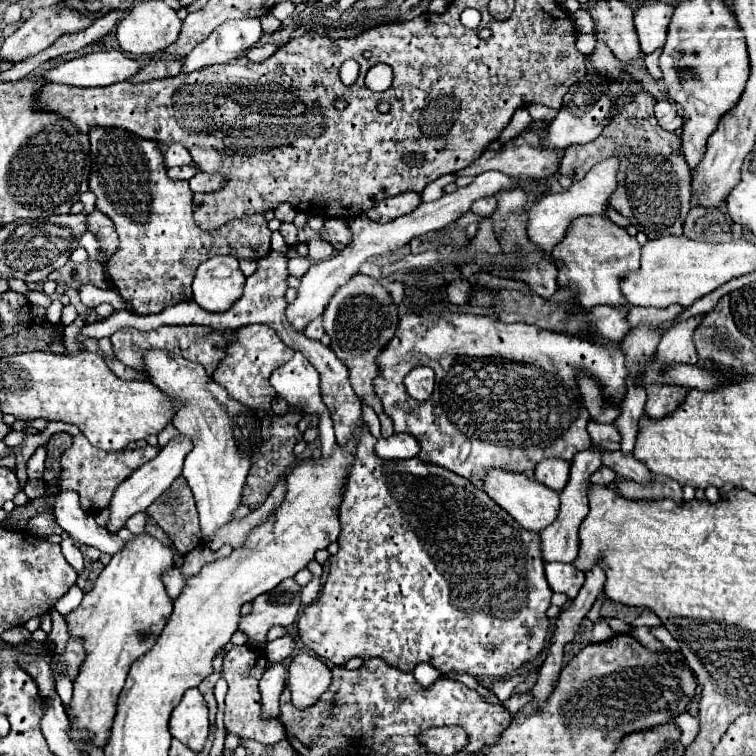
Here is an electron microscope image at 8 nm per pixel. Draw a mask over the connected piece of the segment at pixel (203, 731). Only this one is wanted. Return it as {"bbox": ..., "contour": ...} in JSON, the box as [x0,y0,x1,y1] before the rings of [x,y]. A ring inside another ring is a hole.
{"bbox":[169,689,209,751],"contour":[[[199,689],[185,691],[181,703],[173,709],[169,731],[175,739],[185,743],[193,751],[201,751],[209,735],[207,703]]]}

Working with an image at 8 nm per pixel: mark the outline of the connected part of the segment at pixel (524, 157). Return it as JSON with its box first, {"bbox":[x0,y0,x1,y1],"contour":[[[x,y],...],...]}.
{"bbox":[457,121,563,181],"contour":[[[533,121],[523,135],[511,139],[499,151],[485,151],[477,161],[459,171],[457,175],[478,175],[487,171],[487,169],[495,169],[495,171],[501,171],[501,173],[513,175],[513,177],[531,177],[535,181],[553,175],[557,165],[559,165],[559,159],[561,159],[563,151],[543,151],[541,149],[539,137],[541,137],[545,127],[547,127],[547,121]]]}

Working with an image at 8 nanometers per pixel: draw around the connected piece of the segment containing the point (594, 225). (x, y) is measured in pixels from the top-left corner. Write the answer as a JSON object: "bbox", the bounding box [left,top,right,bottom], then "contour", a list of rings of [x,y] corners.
{"bbox":[553,217,641,309],"contour":[[[585,217],[575,219],[569,227],[565,239],[553,249],[553,261],[559,269],[557,283],[563,289],[575,291],[575,299],[585,309],[595,305],[609,307],[625,307],[629,305],[625,295],[621,293],[621,281],[629,271],[639,269],[641,245],[635,237],[631,237],[625,229],[617,227],[613,221],[605,217]]]}

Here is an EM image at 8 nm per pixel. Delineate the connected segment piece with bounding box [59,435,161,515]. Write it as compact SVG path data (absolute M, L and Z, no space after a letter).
M83 435L73 437L73 445L61 455L61 477L59 487L61 489L77 489L79 493L79 505L83 511L89 511L91 515L97 515L99 511L107 509L111 503L111 497L119 483L123 483L137 467L151 461L161 447L137 447L137 449L123 449L123 451L101 451L93 447Z

